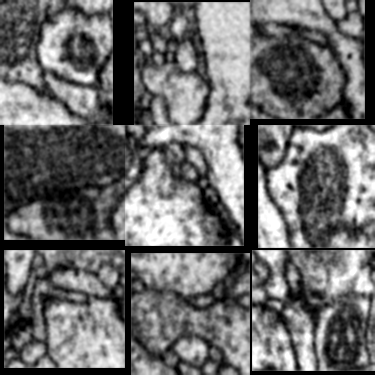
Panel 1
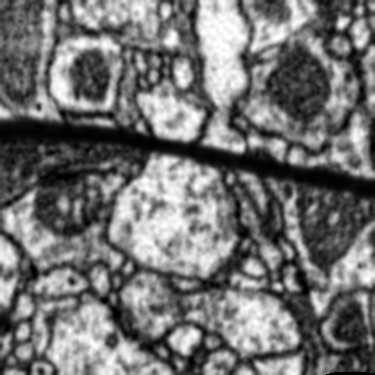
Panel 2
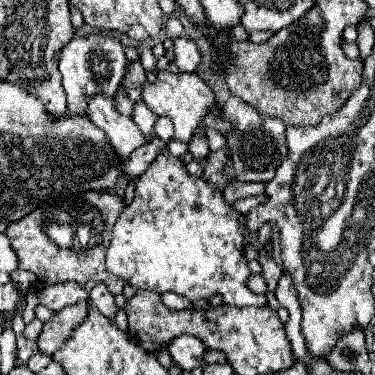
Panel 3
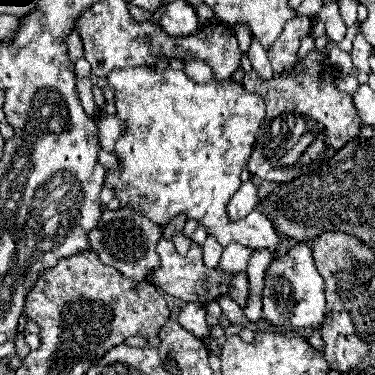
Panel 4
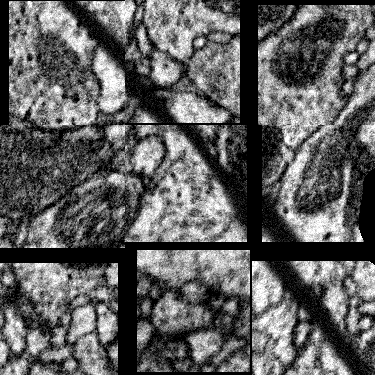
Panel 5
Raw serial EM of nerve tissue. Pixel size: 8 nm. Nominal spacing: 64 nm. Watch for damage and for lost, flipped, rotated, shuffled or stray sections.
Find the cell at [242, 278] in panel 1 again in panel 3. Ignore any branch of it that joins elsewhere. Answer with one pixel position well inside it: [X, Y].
[257, 284]

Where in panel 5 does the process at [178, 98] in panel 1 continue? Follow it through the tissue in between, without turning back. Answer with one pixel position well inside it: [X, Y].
[182, 111]

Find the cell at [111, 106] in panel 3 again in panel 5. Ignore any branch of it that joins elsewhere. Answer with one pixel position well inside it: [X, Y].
[221, 205]

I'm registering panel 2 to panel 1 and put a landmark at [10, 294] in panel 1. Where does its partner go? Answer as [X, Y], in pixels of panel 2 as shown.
[1, 296]

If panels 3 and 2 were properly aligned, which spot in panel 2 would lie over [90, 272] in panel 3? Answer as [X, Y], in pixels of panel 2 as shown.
[86, 257]

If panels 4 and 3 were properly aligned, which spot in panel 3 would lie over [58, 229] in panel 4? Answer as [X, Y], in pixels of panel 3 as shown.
[319, 157]

